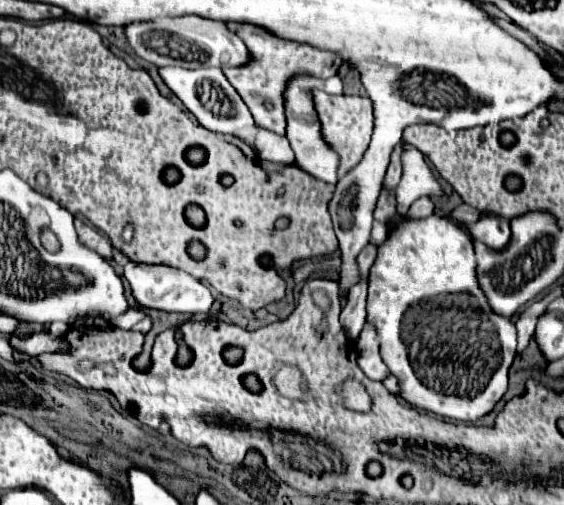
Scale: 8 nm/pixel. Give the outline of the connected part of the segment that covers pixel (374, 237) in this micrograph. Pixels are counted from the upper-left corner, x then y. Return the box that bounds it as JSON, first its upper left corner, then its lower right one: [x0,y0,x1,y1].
[370,221,388,245]

